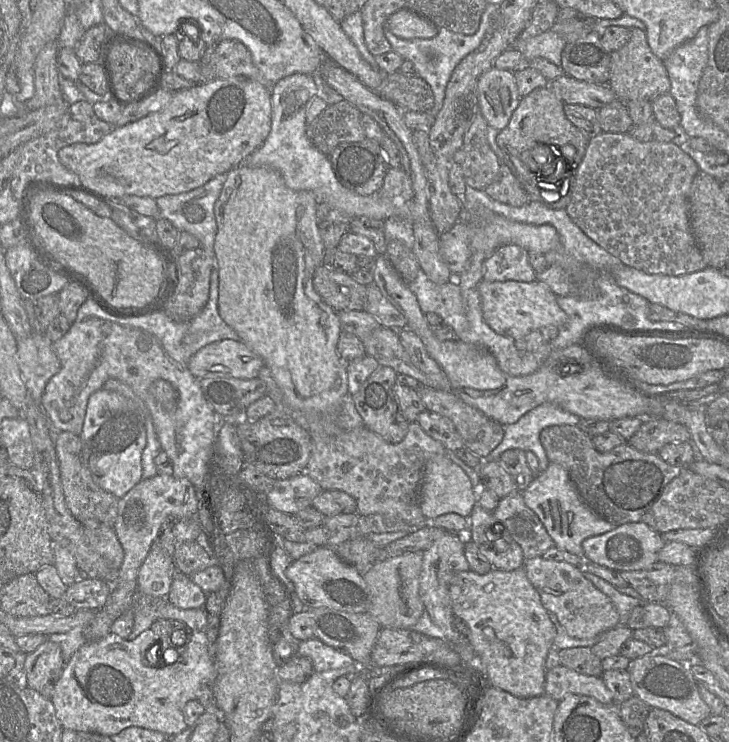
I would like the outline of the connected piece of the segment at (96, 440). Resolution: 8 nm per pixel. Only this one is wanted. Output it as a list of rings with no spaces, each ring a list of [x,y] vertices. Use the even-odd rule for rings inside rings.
[[[105,389],[92,393],[79,436],[83,464],[103,490],[121,498],[143,480],[141,455],[146,445],[146,429],[143,413],[133,401]]]

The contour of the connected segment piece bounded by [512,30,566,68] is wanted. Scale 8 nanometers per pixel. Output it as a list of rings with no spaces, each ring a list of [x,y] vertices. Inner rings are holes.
[[[549,30],[527,40],[519,36],[512,48],[522,53],[525,62],[530,62],[535,58],[544,58],[561,68],[561,55],[565,45],[566,39],[563,36]]]

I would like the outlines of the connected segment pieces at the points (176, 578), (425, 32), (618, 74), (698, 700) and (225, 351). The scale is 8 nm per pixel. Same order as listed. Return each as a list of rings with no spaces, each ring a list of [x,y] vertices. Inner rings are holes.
[[[180,571],[174,573],[166,599],[181,609],[203,608],[207,594],[190,578]]]
[[[407,8],[391,14],[385,27],[395,36],[405,40],[431,39],[439,31],[431,21]]]
[[[631,29],[629,42],[621,50],[610,54],[610,74],[607,85],[615,93],[617,100],[625,103],[634,100],[652,101],[660,95],[670,93],[671,83],[664,63],[653,54],[645,31]]]
[[[656,651],[631,660],[627,671],[630,674],[634,695],[651,708],[668,711],[692,725],[698,725],[711,716],[710,708],[699,694],[698,683],[694,679],[688,663],[677,662],[665,652]]]
[[[221,340],[198,350],[188,363],[188,369],[198,379],[233,377],[257,378],[264,361],[240,340]]]

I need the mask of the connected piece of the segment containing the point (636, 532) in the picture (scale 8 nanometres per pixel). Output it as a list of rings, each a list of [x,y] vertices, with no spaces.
[[[644,522],[627,523],[613,530],[587,538],[582,543],[584,560],[617,571],[638,571],[652,567],[658,561],[658,553],[665,546],[662,535]]]

